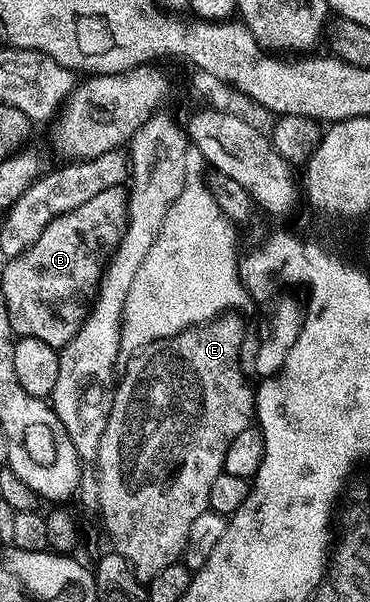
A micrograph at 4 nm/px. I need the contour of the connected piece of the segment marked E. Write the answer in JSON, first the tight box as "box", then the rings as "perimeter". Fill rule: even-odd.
{"box":[94,312,256,584],"perimeter":[[[232,312],[227,316],[213,318],[211,322],[201,322],[198,326],[191,326],[188,330],[178,332],[169,338],[163,338],[143,347],[128,362],[128,367],[123,367],[122,377],[112,396],[112,411],[106,420],[106,432],[102,432],[102,444],[98,448],[94,459],[96,465],[96,502],[100,505],[100,518],[104,521],[104,530],[108,538],[113,542],[115,553],[124,557],[132,566],[136,579],[141,584],[147,584],[162,572],[162,568],[170,568],[170,564],[181,561],[184,557],[186,539],[190,537],[190,527],[194,520],[202,516],[209,508],[210,488],[214,485],[214,479],[224,473],[224,461],[226,452],[230,449],[230,443],[243,432],[247,426],[253,425],[256,413],[256,396],[253,387],[248,387],[246,374],[240,366],[239,349],[242,346],[242,338],[245,319],[239,313]]]}

